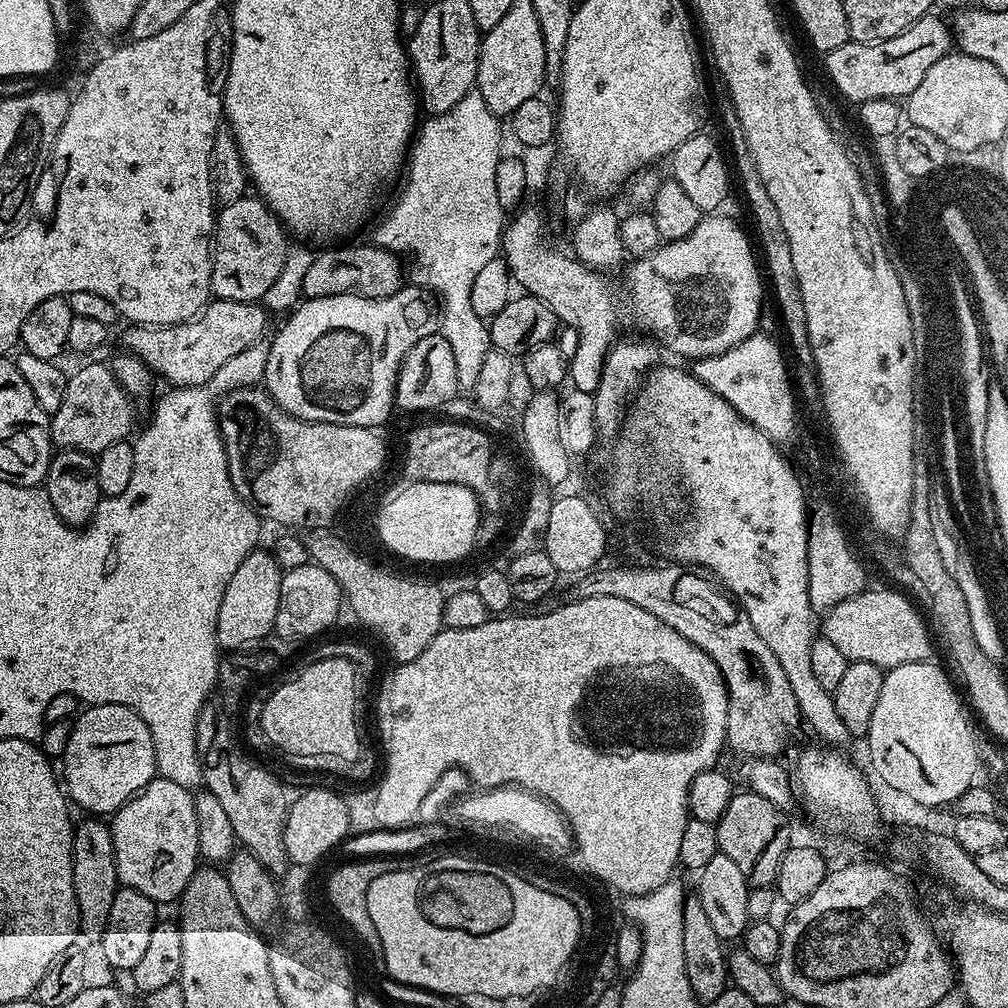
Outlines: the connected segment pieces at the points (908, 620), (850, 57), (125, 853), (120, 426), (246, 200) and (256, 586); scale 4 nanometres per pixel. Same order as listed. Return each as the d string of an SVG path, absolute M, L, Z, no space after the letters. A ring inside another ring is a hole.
M888 588L865 590L857 596L846 598L846 602L838 602L829 612L823 613L824 632L823 639L834 642L842 654L846 654L849 662L874 662L874 666L882 669L897 668L903 664L918 664L929 659L932 652L933 637L930 635L929 625L925 617L900 592L891 592Z
M929 14L914 22L910 30L902 30L898 38L886 38L883 42L873 44L849 42L827 53L823 60L833 86L846 99L853 100L853 105L859 106L868 100L907 98L911 92L918 90L922 74L926 74L926 70L930 70L938 58L947 56L953 48L954 40L949 25L945 21L943 24L936 14Z
M154 779L112 813L110 827L117 881L160 906L179 901L202 860L193 793L178 782Z
M88 364L85 368L74 371L68 377L66 394L62 398L62 406L58 406L56 412L51 413L52 422L52 442L57 449L77 448L80 452L98 454L106 450L119 440L128 440L133 435L132 432L132 408L133 401L124 392L124 387L112 377L111 367L104 364Z
M246 194L238 198L238 202L230 202L219 209L214 229L212 245L212 294L218 300L234 302L263 301L266 290L274 286L278 274L282 274L282 266L286 266L286 258L290 251L289 233L278 217L268 208L263 200L255 195Z
M257 550L249 554L242 561L242 566L238 566L238 570L234 570L234 578L230 578L230 586L226 586L226 594L222 594L222 606L218 606L218 622L216 623L216 642L221 649L227 650L227 648L240 648L236 650L244 650L247 644L256 644L263 636L272 636L276 619L278 618L278 598L282 594L282 569L279 562L276 560L275 555L271 551L263 552L263 550Z

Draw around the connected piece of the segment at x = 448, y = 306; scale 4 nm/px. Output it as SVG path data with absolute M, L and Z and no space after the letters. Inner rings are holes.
M475 90L468 92L458 106L448 112L433 115L428 124L428 132L417 131L406 157L408 181L400 188L392 209L381 218L373 230L371 239L375 247L395 252L401 258L412 256L410 280L417 288L423 288L438 301L438 332L450 342L454 353L454 366L458 369L458 386L461 390L475 389L492 339L488 336L485 317L474 314L470 302L470 286L486 262L501 255L506 212L499 205L495 175L502 157L500 151L501 117L496 116L486 106L486 98Z

